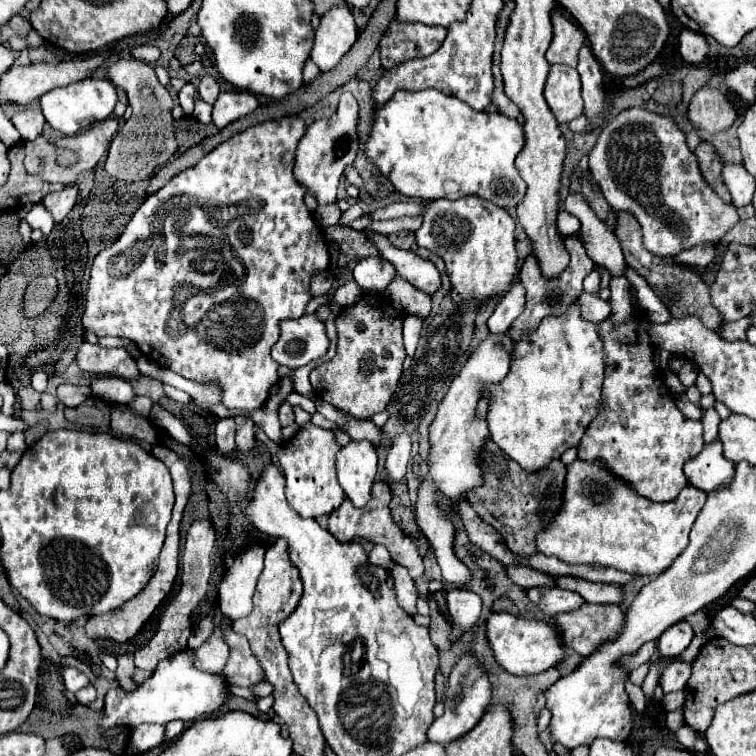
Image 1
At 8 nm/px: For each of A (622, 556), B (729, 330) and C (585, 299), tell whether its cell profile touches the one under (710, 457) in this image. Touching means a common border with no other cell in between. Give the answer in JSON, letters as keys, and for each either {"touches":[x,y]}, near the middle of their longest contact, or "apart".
{"A":{"touches":[698,487]},"B":"apart","C":"apart"}

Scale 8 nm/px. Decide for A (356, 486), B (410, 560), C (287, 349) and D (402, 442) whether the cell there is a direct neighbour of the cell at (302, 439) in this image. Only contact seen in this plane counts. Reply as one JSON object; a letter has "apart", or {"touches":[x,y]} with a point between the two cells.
{"A":{"touches":[336,474]},"B":{"touches":[337,507]},"C":"apart","D":"apart"}

